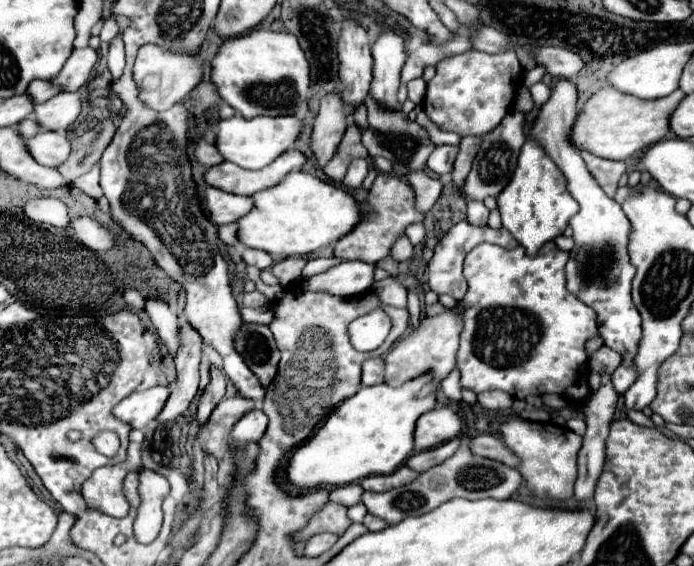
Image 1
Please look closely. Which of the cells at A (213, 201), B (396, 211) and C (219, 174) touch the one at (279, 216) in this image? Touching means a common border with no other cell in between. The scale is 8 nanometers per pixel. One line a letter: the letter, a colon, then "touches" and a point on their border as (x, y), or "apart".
A: touches (250, 210)
B: touches (351, 229)
C: touches (278, 182)

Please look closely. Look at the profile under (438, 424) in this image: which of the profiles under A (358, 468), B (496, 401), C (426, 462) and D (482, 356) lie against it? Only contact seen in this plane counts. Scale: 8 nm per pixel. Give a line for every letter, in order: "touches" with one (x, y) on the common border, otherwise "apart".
A: touches (415, 425)
B: apart
C: touches (437, 445)
D: apart

